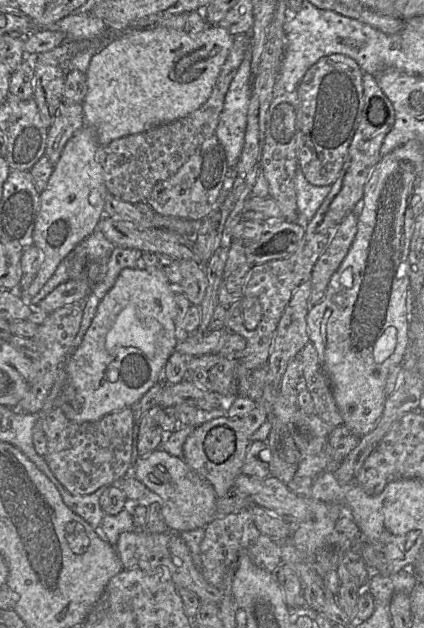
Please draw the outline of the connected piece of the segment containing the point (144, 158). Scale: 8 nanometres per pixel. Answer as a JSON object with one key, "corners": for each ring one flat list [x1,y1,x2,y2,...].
{"corners":[[249,35,235,36,212,93,196,111,171,123,156,126,139,134,118,138,103,146,103,178,108,193,134,205,146,201,157,183,173,176,196,149,215,134,225,95,247,50,249,50]]}

